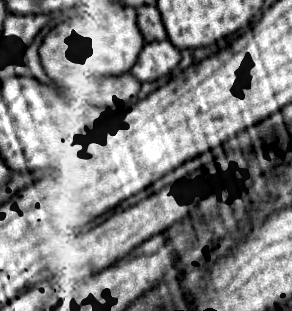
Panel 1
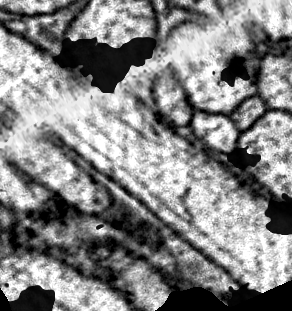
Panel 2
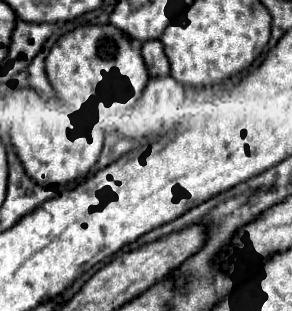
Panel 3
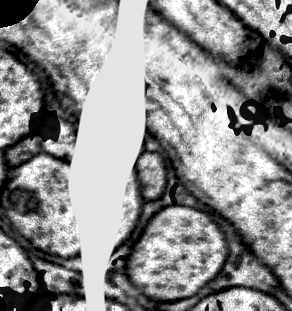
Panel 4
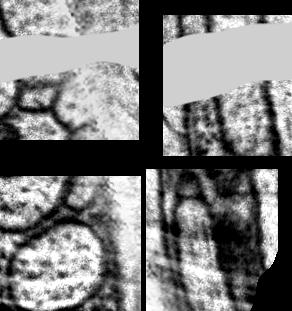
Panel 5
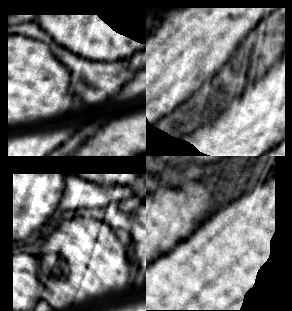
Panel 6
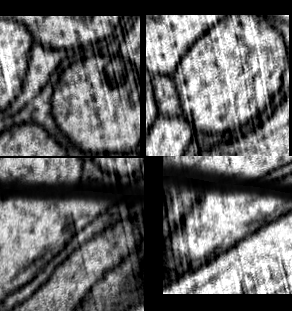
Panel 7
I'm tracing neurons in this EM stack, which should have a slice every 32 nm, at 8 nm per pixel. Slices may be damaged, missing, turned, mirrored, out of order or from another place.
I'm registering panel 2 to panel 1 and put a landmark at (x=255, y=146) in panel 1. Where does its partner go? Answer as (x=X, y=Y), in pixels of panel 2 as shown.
(x=173, y=253)

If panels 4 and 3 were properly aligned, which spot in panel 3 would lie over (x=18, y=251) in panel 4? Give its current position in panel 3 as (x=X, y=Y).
(x=63, y=17)

